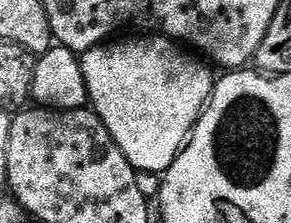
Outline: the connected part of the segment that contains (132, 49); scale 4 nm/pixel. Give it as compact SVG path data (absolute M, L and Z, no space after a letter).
M162 35L108 40L82 54L81 62L90 108L105 123L125 159L137 171L166 173L215 90L212 66Z

